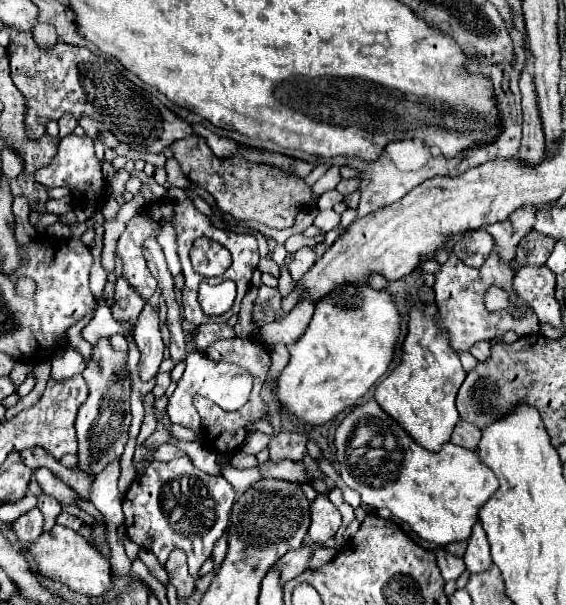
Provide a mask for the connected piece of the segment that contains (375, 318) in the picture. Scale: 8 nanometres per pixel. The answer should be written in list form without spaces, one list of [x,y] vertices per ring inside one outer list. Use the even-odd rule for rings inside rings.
[[[343,284],[331,290],[331,294],[315,304],[315,314],[305,334],[289,346],[291,360],[279,378],[277,400],[285,404],[285,410],[293,412],[297,418],[305,420],[311,426],[321,426],[333,420],[345,408],[353,406],[387,372],[395,354],[399,332],[401,314],[389,292],[375,290],[369,284]]]

